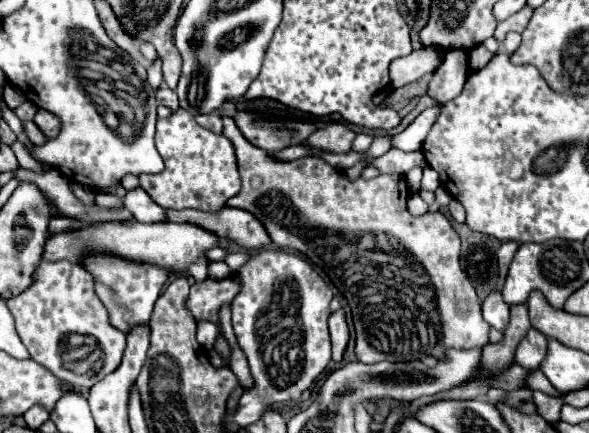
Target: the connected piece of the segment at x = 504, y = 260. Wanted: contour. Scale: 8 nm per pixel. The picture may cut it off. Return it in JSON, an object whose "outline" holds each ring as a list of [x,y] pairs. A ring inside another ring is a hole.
{"outline":[[[505,242],[499,250],[497,250],[497,260],[499,260],[499,278],[505,278],[507,276],[507,268],[513,260],[513,254],[517,252],[519,244],[513,244],[513,242]]]}

